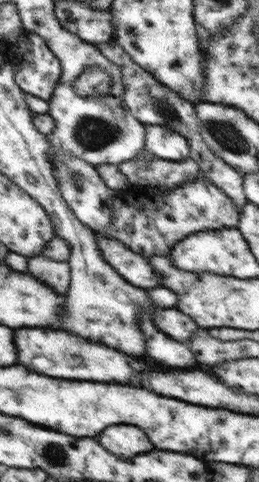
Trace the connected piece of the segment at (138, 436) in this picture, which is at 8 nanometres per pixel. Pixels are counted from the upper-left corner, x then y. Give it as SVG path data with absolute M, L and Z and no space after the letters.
M113 425L111 429L107 429L107 433L101 433L97 441L103 441L103 447L117 457L131 459L153 449L153 443L147 437L149 435L145 435L135 425Z

